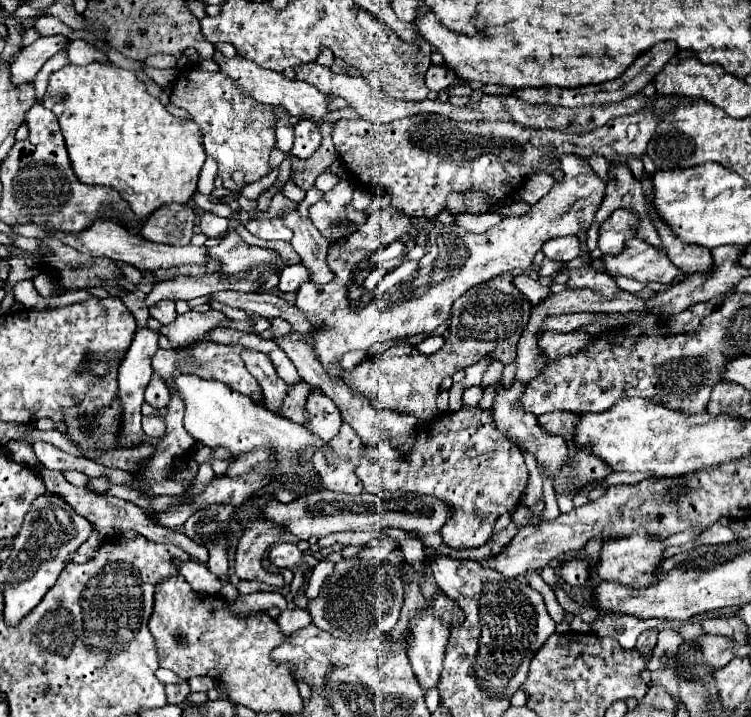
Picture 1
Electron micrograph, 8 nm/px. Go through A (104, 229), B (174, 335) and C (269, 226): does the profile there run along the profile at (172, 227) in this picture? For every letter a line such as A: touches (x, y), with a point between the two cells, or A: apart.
A: touches (163, 242)
B: apart
C: apart

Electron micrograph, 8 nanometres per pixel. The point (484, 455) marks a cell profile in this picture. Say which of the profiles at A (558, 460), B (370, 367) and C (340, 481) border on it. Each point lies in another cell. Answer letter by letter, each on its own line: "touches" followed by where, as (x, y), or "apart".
A: touches (498, 427)
B: touches (430, 419)
C: touches (357, 466)

